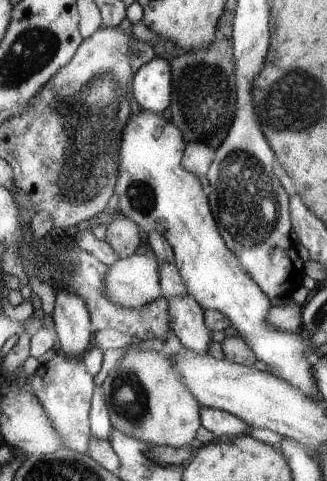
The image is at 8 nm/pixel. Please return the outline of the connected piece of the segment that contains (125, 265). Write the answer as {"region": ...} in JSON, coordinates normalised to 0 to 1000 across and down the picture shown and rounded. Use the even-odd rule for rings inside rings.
{"region":[[[422,530],[367,538],[330,555],[327,615],[367,636],[428,640],[495,615],[495,588],[486,545],[465,532]]]}

